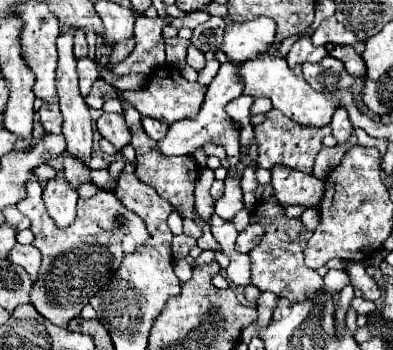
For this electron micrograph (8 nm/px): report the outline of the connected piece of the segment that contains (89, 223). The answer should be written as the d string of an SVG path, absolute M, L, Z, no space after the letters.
M31 177L25 183L27 197L17 203L17 209L31 219L31 231L35 235L33 245L43 253L43 265L39 271L39 281L31 289L31 305L51 323L67 327L67 323L81 313L89 299L99 291L109 275L119 269L119 263L127 253L135 253L139 247L147 245L147 227L139 215L127 211L113 191L99 189L89 199L79 199L77 217L71 227L59 229L47 215L41 199L41 185Z

